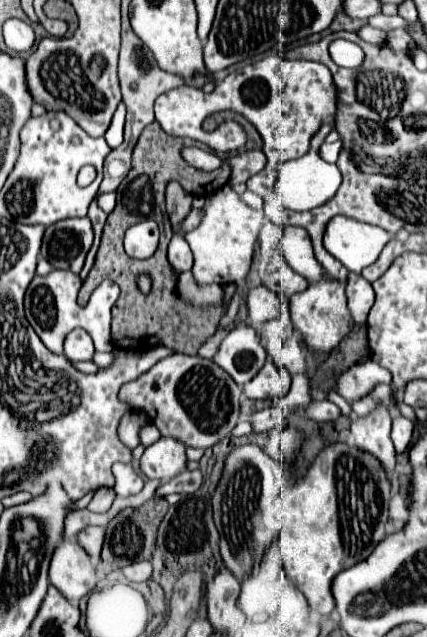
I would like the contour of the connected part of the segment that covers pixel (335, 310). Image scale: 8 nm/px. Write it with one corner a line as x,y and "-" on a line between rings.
312,252
312,268
310,268
310,288
294,294
290,298
290,316
292,322
296,326
296,330
304,336
306,344
314,350
320,350
324,356
322,360
328,356
328,352
332,348
338,346
338,342
352,330
354,320
348,312
346,306
346,294
344,294
344,284
342,282
334,282
334,280
326,280
324,278
324,270
322,266
316,262
314,252

